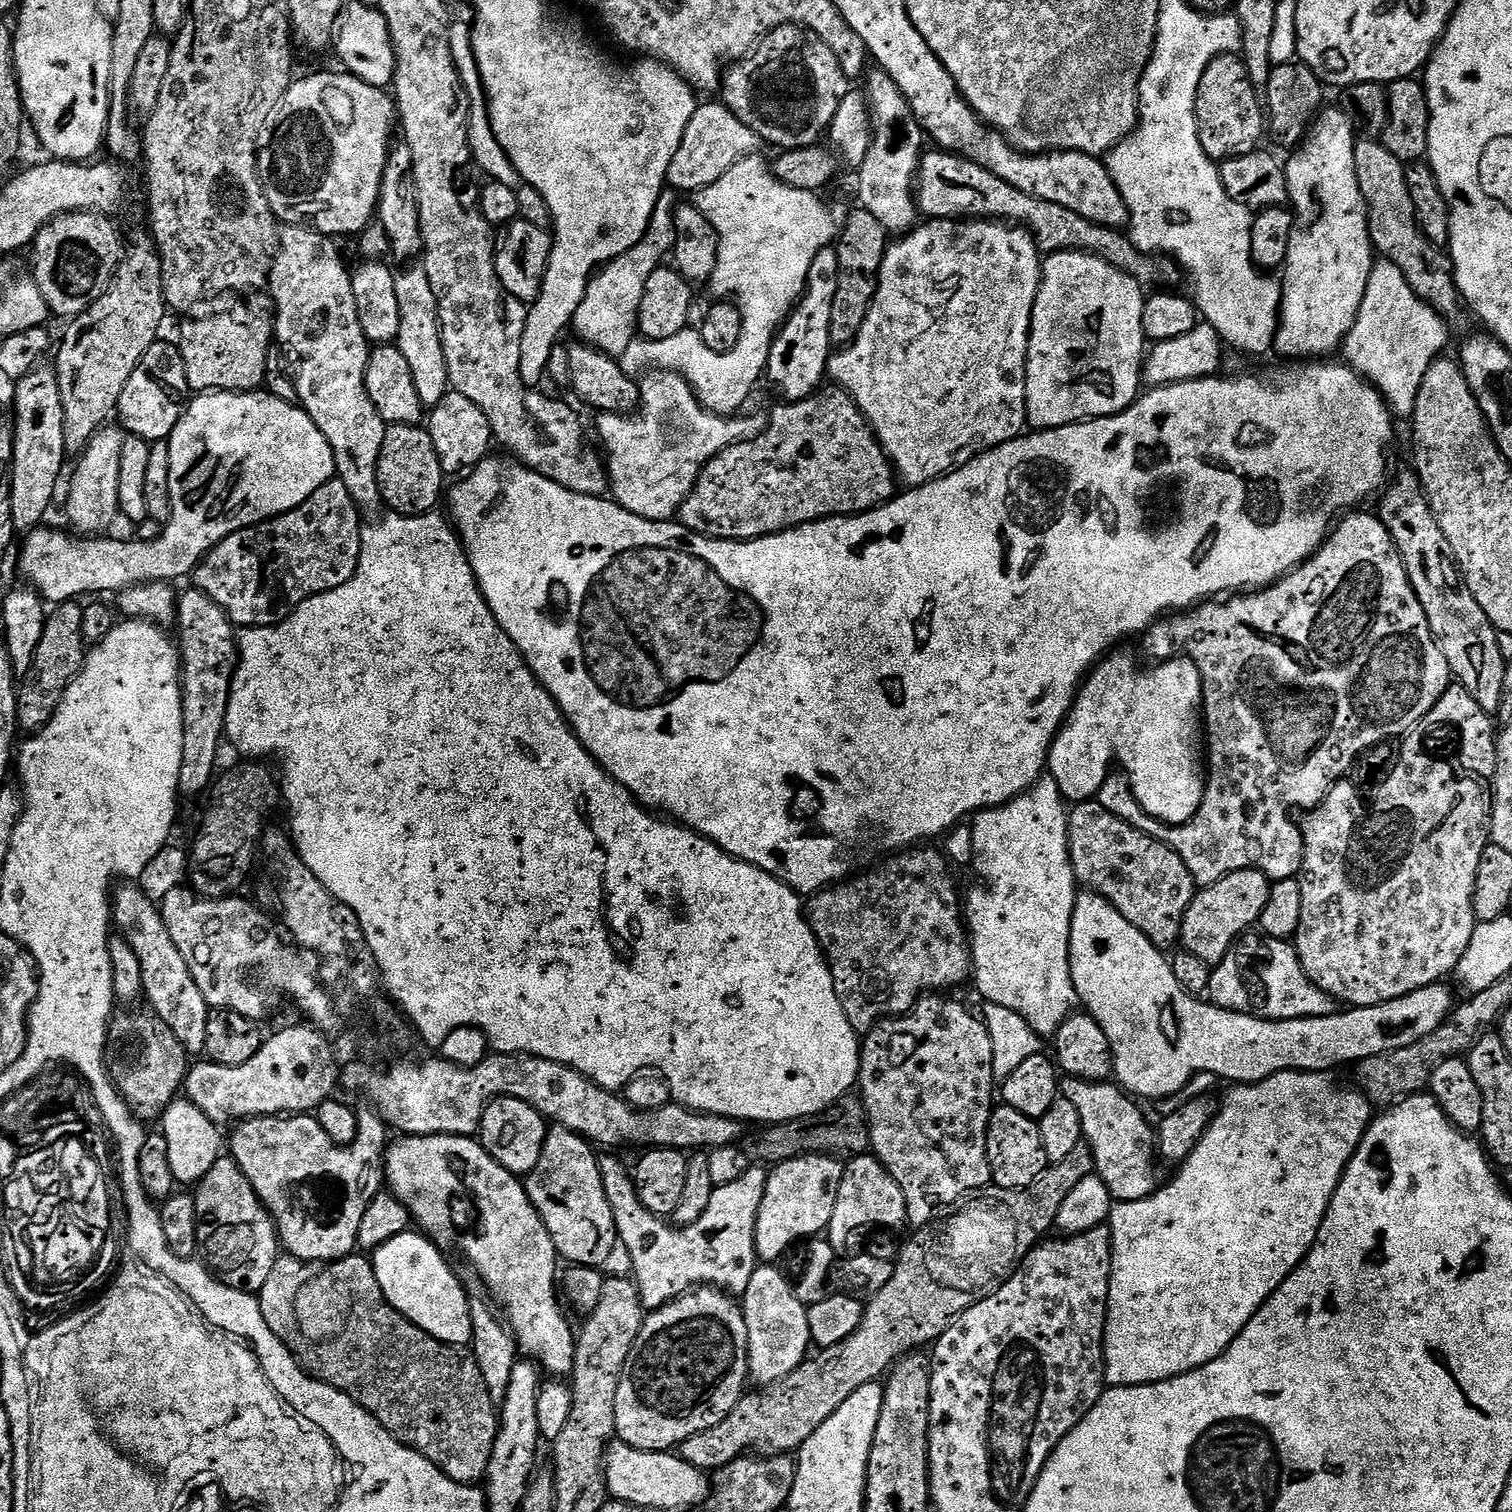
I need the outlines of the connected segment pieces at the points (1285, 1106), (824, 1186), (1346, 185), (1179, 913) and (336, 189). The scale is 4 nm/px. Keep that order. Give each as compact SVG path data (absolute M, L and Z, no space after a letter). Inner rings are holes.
M1276 1072L1270 1078L1260 1080L1257 1084L1241 1084L1233 1087L1233 1092L1225 1098L1224 1104L1219 1105L1218 1111L1208 1123L1208 1129L1205 1130L1204 1136L1194 1146L1192 1153L1188 1155L1187 1160L1179 1165L1176 1177L1169 1182L1168 1185L1157 1187L1152 1195L1135 1200L1134 1202L1126 1202L1125 1204L1117 1203L1113 1207L1110 1217L1110 1227L1112 1230L1112 1277L1110 1278L1110 1290L1108 1291L1108 1320L1104 1323L1104 1379L1113 1388L1129 1388L1135 1384L1157 1384L1163 1380L1173 1380L1175 1376L1181 1376L1187 1372L1193 1372L1196 1368L1206 1366L1214 1358L1218 1358L1230 1346L1230 1342L1234 1342L1234 1338L1238 1338L1238 1334L1242 1334L1242 1330L1250 1322L1250 1318L1254 1318L1254 1314L1258 1314L1258 1310L1272 1297L1282 1286L1282 1282L1286 1282L1286 1278L1298 1267L1306 1258L1306 1254L1314 1246L1314 1242L1318 1238L1318 1230L1322 1226L1322 1218L1326 1218L1326 1210L1330 1206L1330 1202L1336 1193L1338 1182L1342 1178L1342 1174L1346 1170L1346 1166L1350 1162L1350 1158L1358 1150L1358 1146L1362 1142L1362 1138L1366 1134L1368 1125L1374 1119L1374 1106L1368 1100L1363 1092L1355 1087L1347 1088L1344 1084L1339 1084L1335 1080L1332 1072Z
M799 1156L775 1165L768 1173L766 1194L756 1215L756 1255L761 1261L776 1262L776 1259L803 1236L816 1236L827 1229L834 1214L834 1202L838 1202L838 1186L844 1177L844 1164L831 1156Z
M1340 107L1327 108L1317 115L1310 134L1289 155L1293 156L1286 160L1284 169L1294 219L1290 250L1282 269L1280 324L1276 327L1274 348L1284 356L1296 356L1292 358L1328 358L1335 348L1337 351L1343 345L1358 318L1374 263L1374 249L1368 233L1368 207L1364 205L1358 174L1354 170L1354 146L1358 136Z
M1095 799L1085 800L1077 804L1068 813L1068 853L1072 859L1072 869L1076 875L1077 885L1081 889L1096 892L1106 898L1156 948L1161 950L1175 949L1180 939L1182 918L1190 906L1198 885L1193 880L1190 870L1186 870L1186 862L1169 846L1150 838L1150 834L1142 834L1142 830L1134 830L1130 822L1110 814L1106 806L1097 804Z
M347 70L339 71L293 79L260 131L256 154L260 185L277 221L284 226L313 228L333 238L355 237L373 223L380 206L382 174L394 144L392 127L395 129L398 124L395 99L385 89L370 86Z

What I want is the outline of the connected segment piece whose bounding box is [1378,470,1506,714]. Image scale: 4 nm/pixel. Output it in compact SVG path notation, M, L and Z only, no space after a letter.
M1408 470L1394 480L1379 497L1379 518L1394 538L1414 594L1418 594L1418 602L1422 602L1422 610L1426 610L1430 630L1444 651L1449 673L1470 694L1470 698L1482 706L1482 710L1490 714L1499 713L1506 661L1502 658L1502 650L1498 650L1496 628L1486 618L1482 606L1474 602L1474 594L1470 594L1465 586L1460 567L1452 557L1450 542L1446 542L1442 526L1438 526L1430 510L1428 498L1415 471Z

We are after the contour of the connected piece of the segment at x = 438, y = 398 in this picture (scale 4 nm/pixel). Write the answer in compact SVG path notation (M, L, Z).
M423 267L405 268L408 269L397 275L394 286L394 291L398 293L398 338L394 343L402 350L410 366L410 374L414 374L414 390L418 390L418 398L423 402L425 409L431 410L434 406L438 406L438 402L442 402L442 398L450 391L446 354L442 350L440 337L438 302L434 298L430 278Z

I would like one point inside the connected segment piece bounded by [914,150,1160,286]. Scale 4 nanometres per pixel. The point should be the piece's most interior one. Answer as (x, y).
(949, 186)

